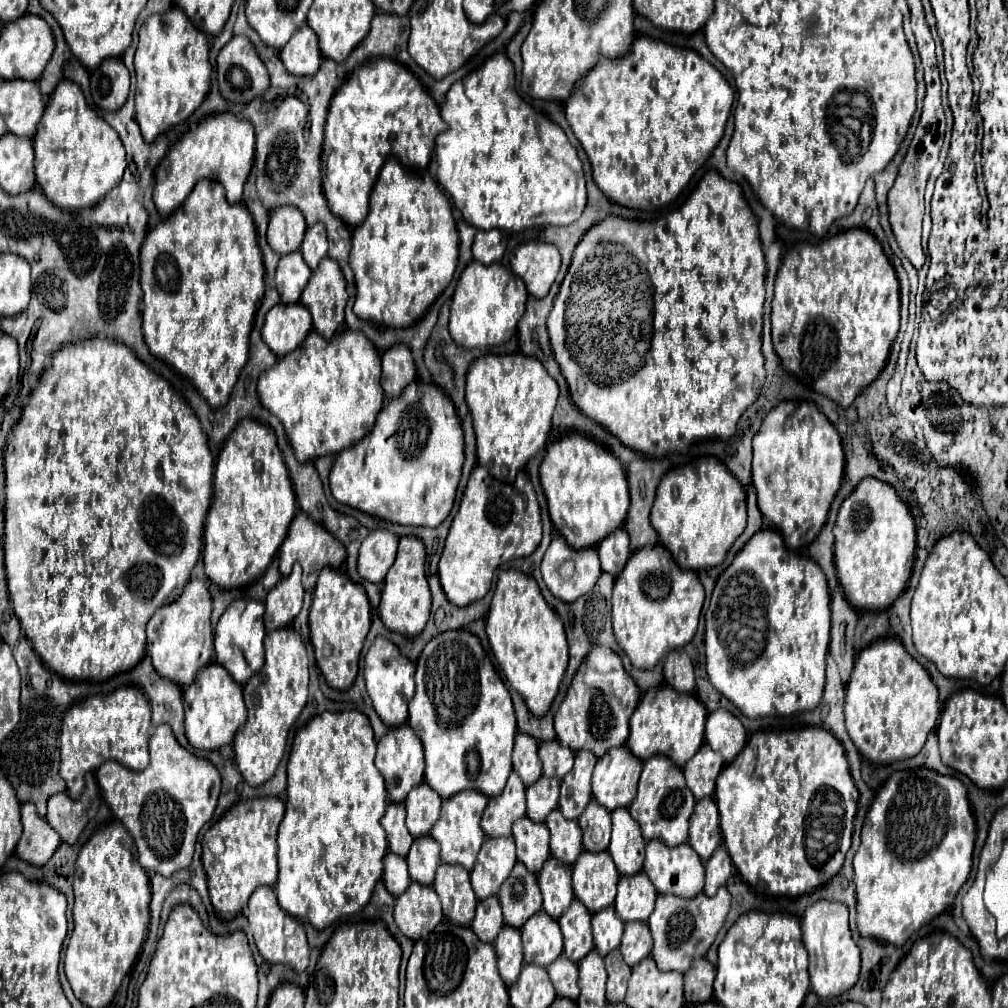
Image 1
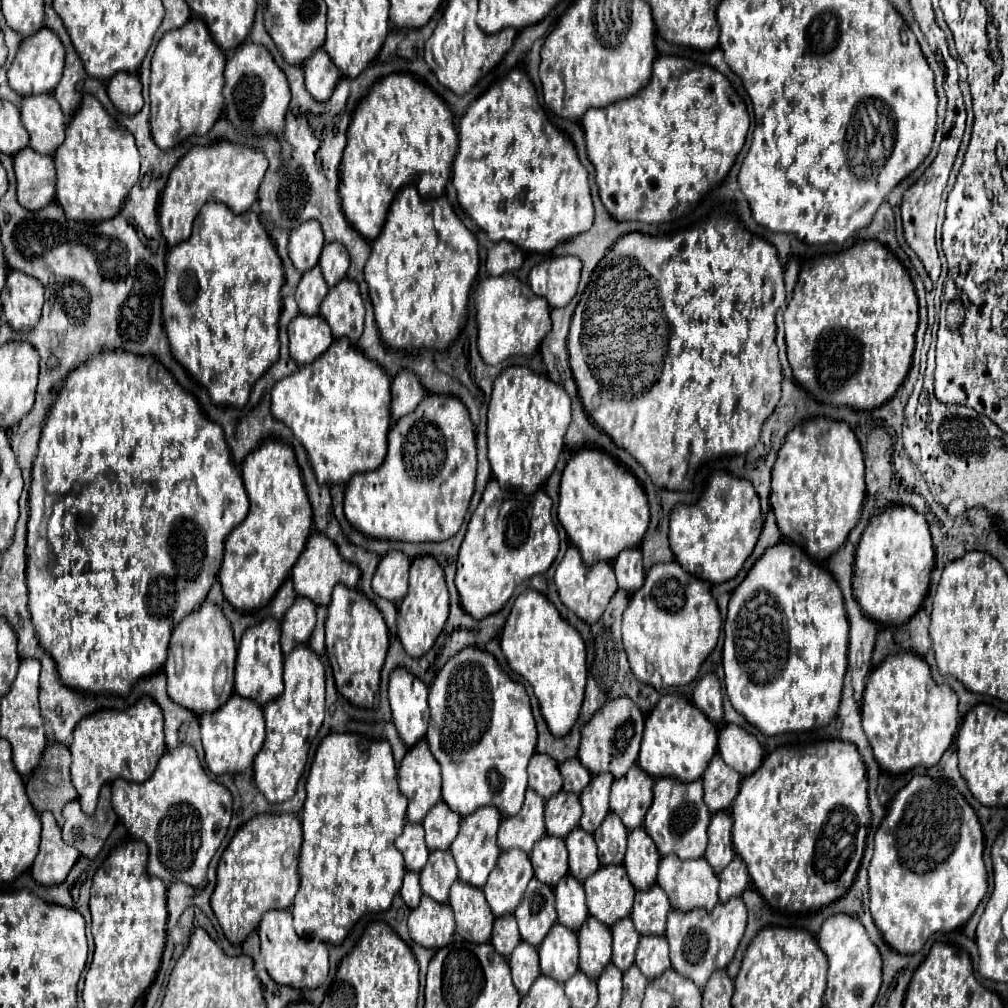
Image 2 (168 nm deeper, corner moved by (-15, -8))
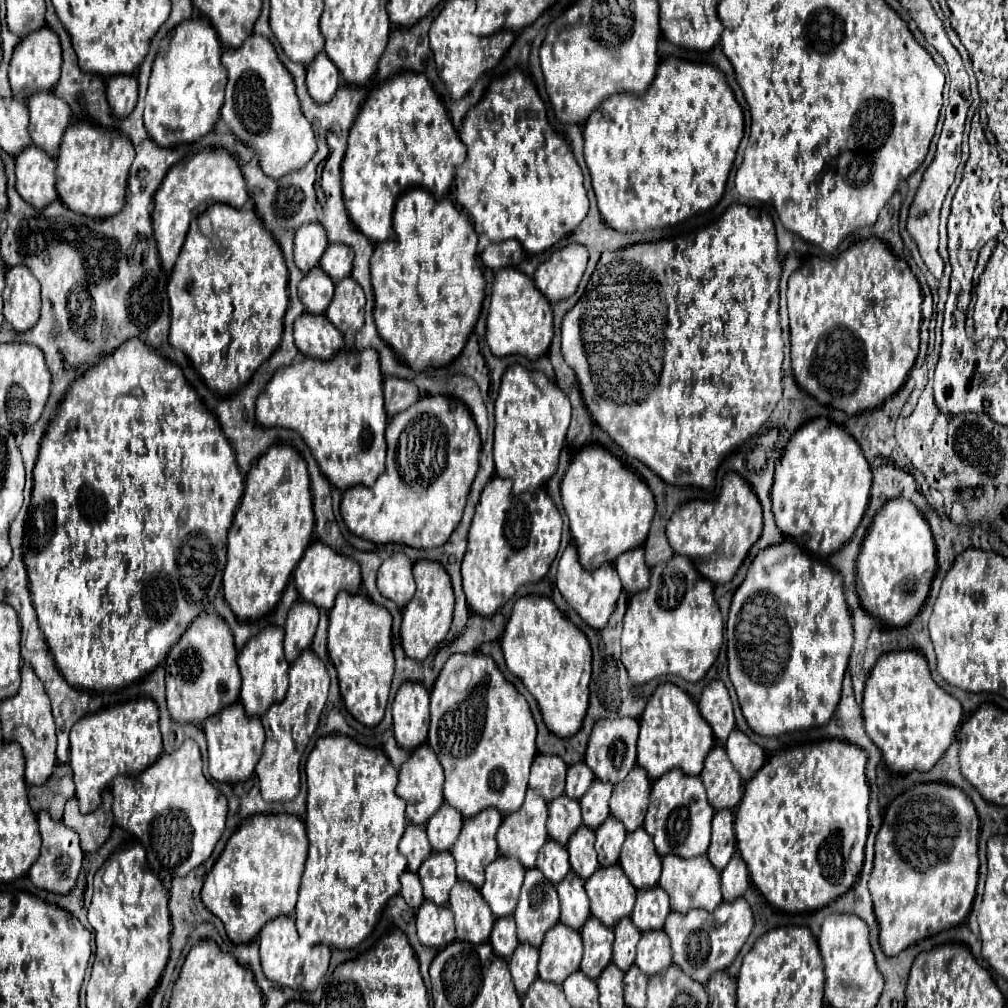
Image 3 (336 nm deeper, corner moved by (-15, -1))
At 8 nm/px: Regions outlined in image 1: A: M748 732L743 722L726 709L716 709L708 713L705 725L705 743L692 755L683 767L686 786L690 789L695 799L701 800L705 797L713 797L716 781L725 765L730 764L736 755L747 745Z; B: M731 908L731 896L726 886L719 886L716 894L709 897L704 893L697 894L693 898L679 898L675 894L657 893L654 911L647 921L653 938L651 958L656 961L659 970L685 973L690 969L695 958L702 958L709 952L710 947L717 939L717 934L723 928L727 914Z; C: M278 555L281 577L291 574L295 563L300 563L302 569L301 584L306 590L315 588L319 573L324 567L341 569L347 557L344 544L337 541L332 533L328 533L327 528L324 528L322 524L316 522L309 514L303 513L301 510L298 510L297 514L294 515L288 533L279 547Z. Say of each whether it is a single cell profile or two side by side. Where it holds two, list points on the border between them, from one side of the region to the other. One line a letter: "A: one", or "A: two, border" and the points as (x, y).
A: two, border (705, 743), (723, 759), (725, 764)
B: one
C: one

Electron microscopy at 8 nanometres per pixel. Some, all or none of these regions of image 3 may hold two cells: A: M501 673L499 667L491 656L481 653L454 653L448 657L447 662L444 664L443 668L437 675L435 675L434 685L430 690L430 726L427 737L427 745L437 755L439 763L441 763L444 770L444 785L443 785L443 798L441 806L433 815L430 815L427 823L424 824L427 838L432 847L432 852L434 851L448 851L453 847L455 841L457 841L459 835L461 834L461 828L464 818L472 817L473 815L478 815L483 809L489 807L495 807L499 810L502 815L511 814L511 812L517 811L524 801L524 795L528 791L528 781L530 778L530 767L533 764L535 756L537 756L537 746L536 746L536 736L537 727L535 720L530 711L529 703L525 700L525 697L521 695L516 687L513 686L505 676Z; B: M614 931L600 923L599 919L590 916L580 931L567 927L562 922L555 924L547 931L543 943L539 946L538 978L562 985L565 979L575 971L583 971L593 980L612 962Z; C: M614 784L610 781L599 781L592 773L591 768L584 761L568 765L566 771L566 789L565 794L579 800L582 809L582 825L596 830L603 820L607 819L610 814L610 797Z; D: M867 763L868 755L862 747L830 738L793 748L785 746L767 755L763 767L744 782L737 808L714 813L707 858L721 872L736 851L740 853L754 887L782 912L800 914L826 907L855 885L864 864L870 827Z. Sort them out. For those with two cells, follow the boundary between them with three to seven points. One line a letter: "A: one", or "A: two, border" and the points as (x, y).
A: two, border (444, 802), (448, 802), (464, 817)
B: two, border (580, 931), (582, 946), (582, 955), (579, 963), (580, 969)
C: two, border (596, 778), (587, 789), (577, 799)
D: two, border (734, 810), (733, 830), (736, 841), (735, 848), (737, 850)

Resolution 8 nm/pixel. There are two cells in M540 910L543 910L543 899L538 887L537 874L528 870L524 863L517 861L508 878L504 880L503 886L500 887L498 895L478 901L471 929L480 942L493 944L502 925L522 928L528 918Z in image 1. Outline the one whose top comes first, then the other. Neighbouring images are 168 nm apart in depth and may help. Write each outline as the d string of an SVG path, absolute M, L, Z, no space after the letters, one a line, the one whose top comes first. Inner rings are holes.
M517 861L498 892L504 923L519 929L536 912L543 910L543 899L537 874Z
M497 895L479 900L471 929L480 942L493 944L502 925L505 925Z

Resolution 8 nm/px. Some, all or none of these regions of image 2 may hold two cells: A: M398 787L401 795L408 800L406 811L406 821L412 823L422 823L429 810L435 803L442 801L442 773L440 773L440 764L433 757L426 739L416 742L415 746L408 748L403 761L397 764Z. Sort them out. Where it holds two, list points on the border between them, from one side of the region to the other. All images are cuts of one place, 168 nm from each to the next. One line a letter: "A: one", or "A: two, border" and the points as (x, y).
A: one

